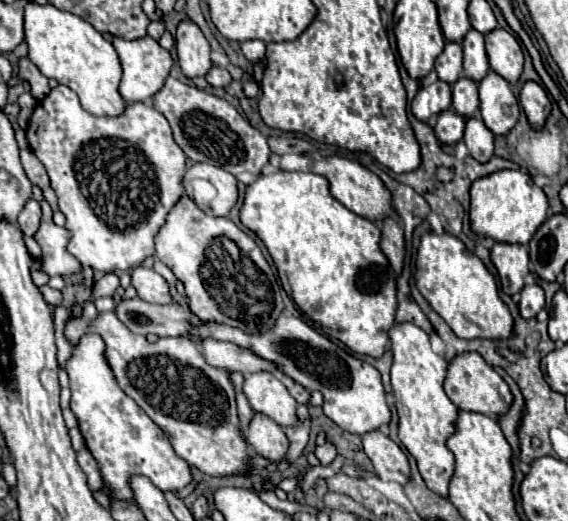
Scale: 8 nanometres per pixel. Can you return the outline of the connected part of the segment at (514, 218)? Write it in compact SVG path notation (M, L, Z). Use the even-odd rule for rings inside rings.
M498 170L484 178L478 178L472 184L470 196L472 230L498 242L528 244L528 240L534 236L534 230L548 218L548 198L544 190L532 182L530 174L520 170Z

